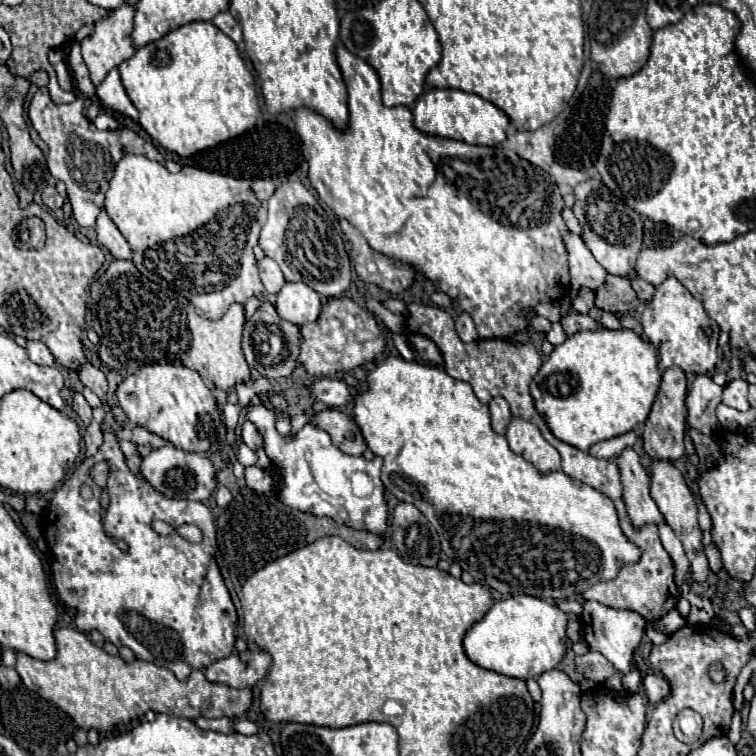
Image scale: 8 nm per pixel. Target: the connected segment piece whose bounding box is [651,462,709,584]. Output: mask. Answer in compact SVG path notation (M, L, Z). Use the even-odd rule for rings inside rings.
M653 462L651 464L651 498L657 502L661 514L665 516L667 524L673 528L675 536L683 542L685 554L691 562L691 580L693 580L693 570L695 570L695 582L703 584L709 574L709 564L707 564L707 556L703 550L703 542L701 542L703 532L701 532L699 520L697 520L697 504L685 482L685 476L671 462Z

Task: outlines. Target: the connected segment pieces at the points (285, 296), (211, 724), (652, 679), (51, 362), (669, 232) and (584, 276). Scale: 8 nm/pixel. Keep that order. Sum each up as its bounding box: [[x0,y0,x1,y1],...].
[[277,282,321,324],[195,718,233,734],[643,674,669,704],[27,342,55,366],[643,220,681,248],[565,232,607,288]]

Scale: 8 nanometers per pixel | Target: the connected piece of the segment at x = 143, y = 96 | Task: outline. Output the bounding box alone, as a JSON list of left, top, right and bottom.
[119,22,259,156]

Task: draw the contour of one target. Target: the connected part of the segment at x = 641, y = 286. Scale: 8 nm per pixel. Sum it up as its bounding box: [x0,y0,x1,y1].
[631,278,655,302]

